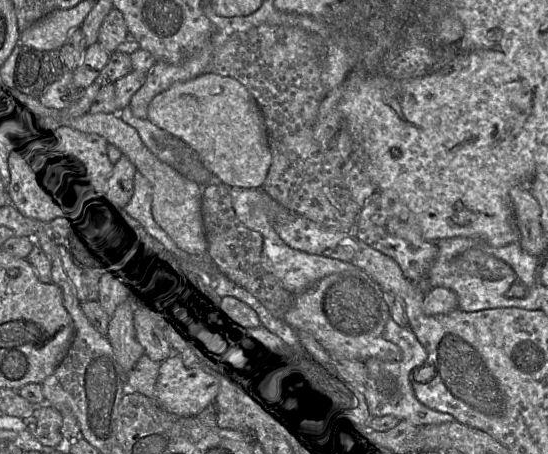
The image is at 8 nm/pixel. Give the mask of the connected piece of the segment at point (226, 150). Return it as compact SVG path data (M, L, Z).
M206 72L195 78L177 82L150 102L147 120L195 151L204 167L228 188L262 189L271 164L267 128L255 99L237 80Z

